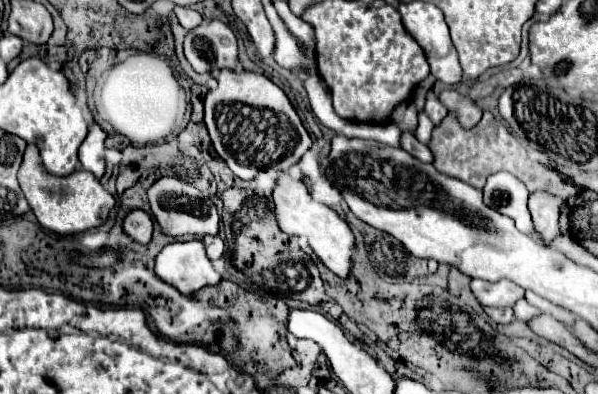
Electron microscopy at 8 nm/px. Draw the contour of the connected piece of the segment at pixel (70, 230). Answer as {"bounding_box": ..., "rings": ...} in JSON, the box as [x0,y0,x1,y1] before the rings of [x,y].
{"bounding_box":[18,144,114,236],"rings":[[[34,144],[26,146],[20,172],[18,172],[18,182],[42,228],[68,236],[68,234],[80,234],[80,232],[86,232],[90,228],[104,224],[110,208],[114,206],[114,198],[100,186],[94,174],[88,174],[88,180],[84,178],[84,174],[86,174],[84,170],[76,170],[74,174],[66,178],[52,176],[42,166],[38,148]]]}

